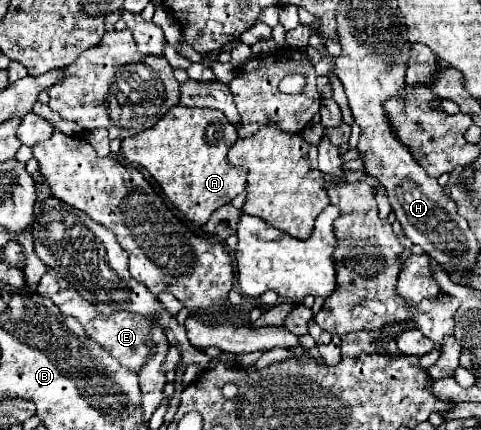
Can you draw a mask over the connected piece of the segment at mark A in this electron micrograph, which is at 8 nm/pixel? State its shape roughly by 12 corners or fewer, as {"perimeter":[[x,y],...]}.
{"perimeter":[[171,107],[121,141],[197,225],[243,191],[237,129]]}

